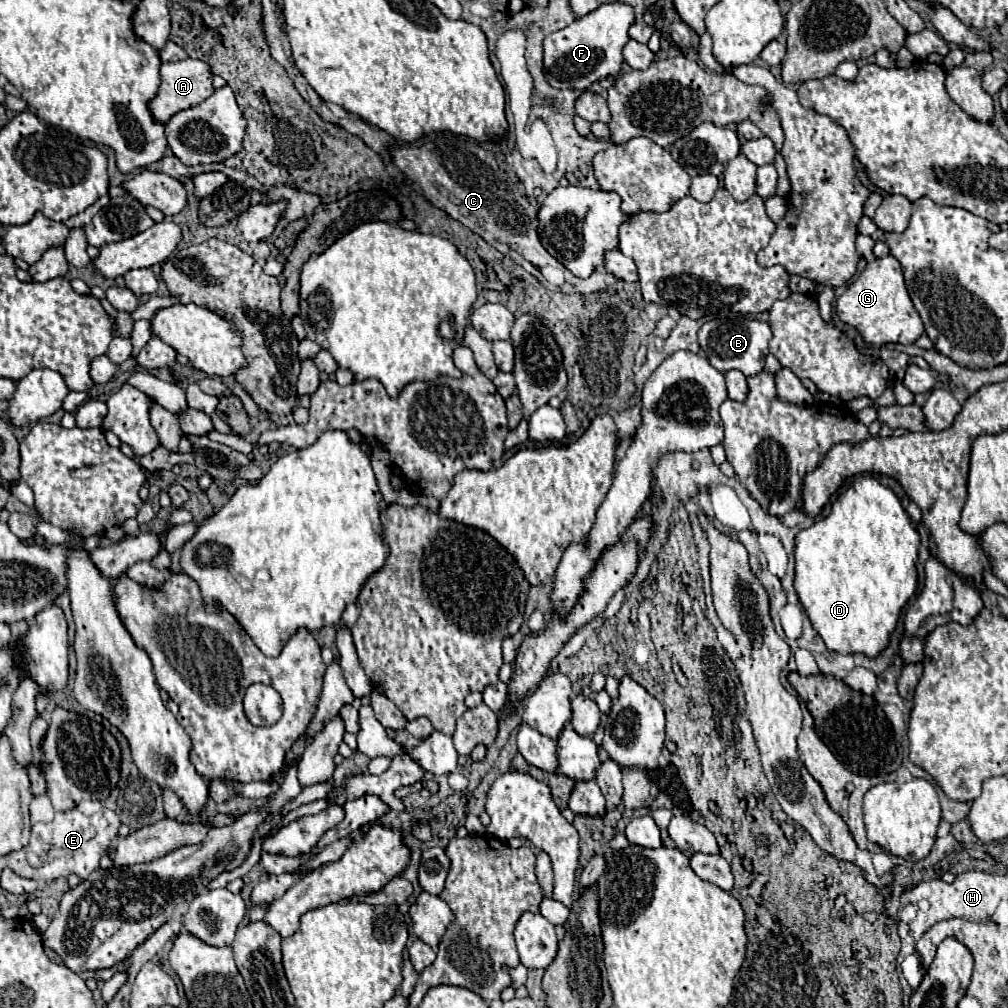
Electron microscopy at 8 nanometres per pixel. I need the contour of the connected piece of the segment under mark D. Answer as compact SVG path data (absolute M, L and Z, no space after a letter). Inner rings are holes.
M873 475L855 477L849 489L837 497L825 519L799 531L795 539L793 587L813 623L813 629L821 635L827 649L841 655L863 653L867 657L877 657L889 645L889 635L899 621L901 609L917 591L915 563L919 545L919 535L897 495L881 485Z

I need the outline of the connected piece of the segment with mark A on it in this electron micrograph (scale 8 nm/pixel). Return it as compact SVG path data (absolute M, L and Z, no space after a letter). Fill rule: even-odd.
M183 59L175 63L163 63L161 65L161 87L157 91L157 97L151 101L151 113L159 123L167 123L175 113L195 107L201 101L205 101L209 95L213 95L213 73L207 63L201 59Z

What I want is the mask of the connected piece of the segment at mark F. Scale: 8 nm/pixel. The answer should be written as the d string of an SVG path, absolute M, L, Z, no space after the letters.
M603 3L569 27L551 33L543 41L545 77L557 89L587 89L599 79L617 75L623 63L623 47L629 41L629 27L635 23L635 9L629 3Z

